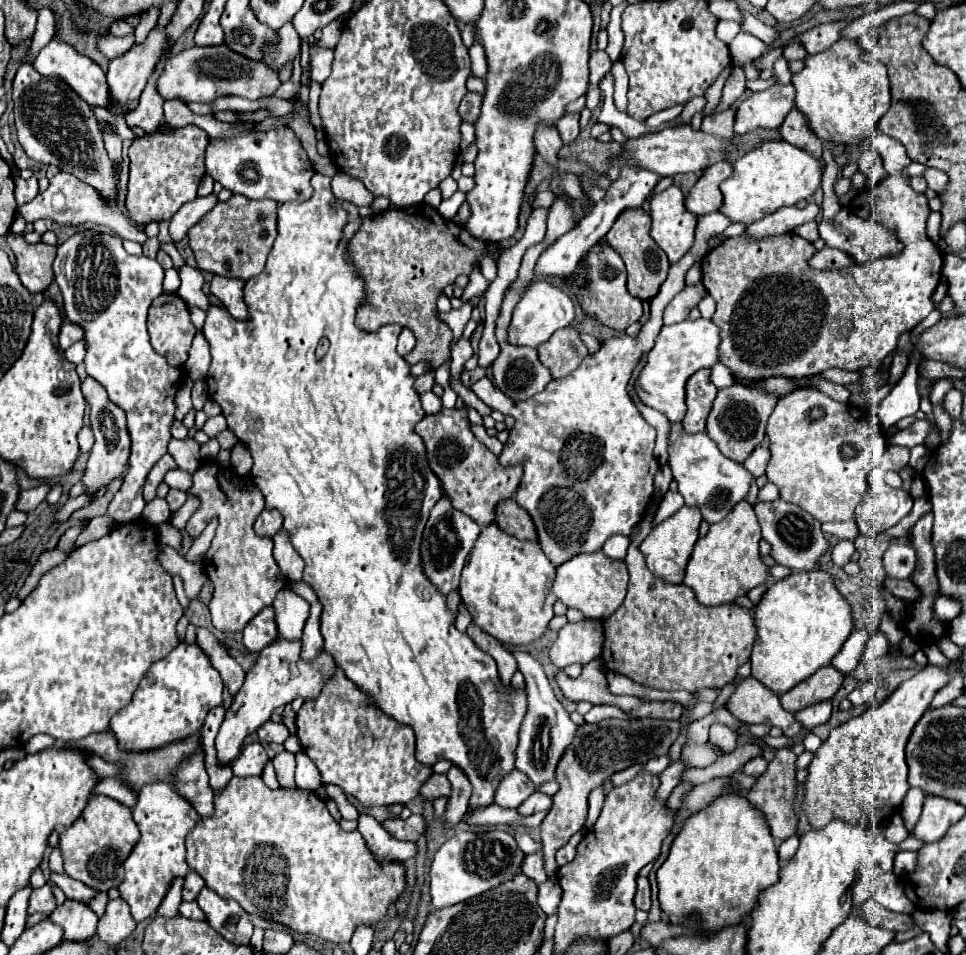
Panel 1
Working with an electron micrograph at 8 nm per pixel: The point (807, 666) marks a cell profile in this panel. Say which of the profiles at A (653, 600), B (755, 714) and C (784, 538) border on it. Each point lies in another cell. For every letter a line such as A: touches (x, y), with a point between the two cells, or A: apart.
A: touches (755, 633)
B: touches (765, 686)
C: touches (804, 570)

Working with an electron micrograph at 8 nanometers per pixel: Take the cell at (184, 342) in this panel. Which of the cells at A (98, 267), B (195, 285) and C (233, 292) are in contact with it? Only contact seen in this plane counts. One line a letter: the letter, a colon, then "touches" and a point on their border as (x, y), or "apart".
A: touches (149, 336)
B: touches (183, 299)
C: apart

